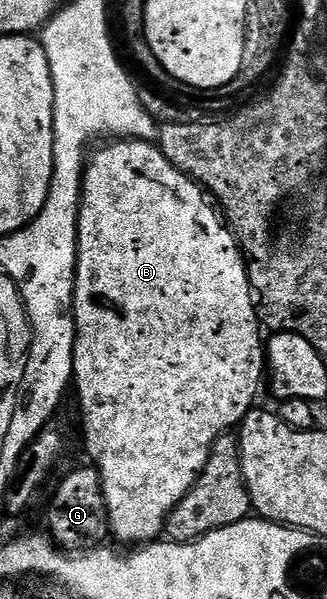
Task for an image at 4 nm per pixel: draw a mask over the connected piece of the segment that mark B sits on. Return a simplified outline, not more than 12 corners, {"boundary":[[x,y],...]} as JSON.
{"boundary":[[154,143],[90,153],[73,388],[142,546],[242,424],[234,234]]}

